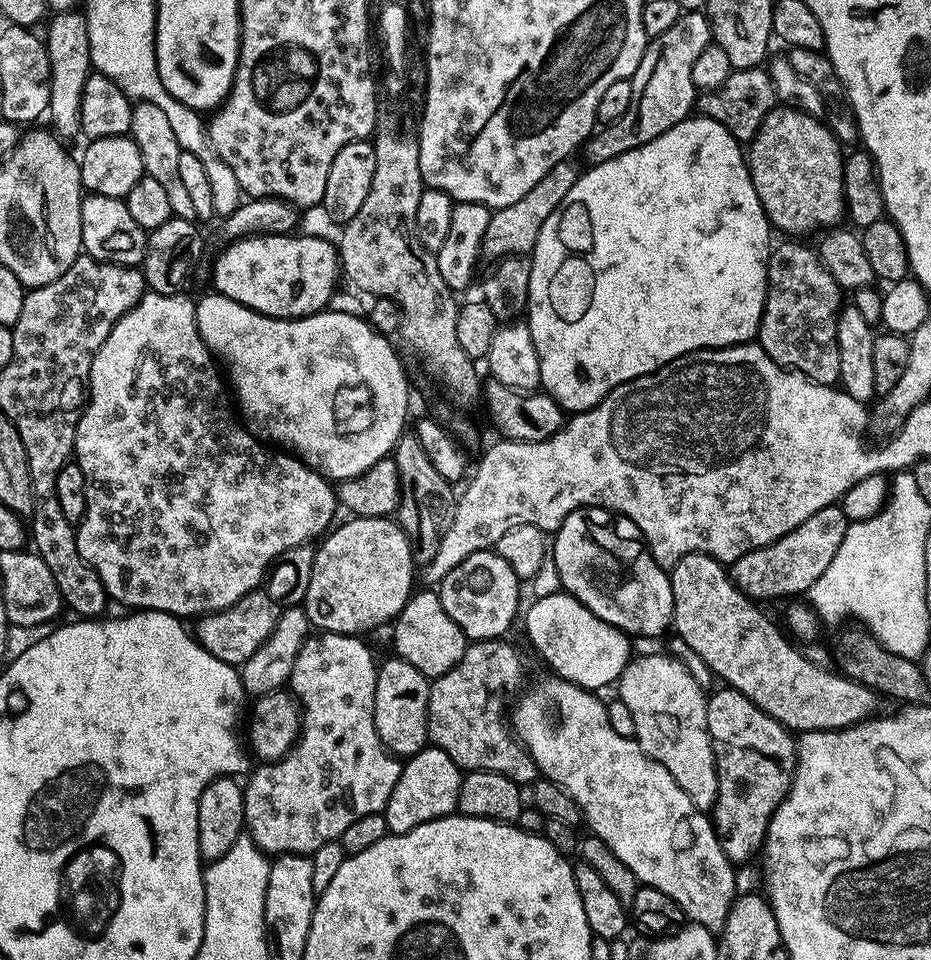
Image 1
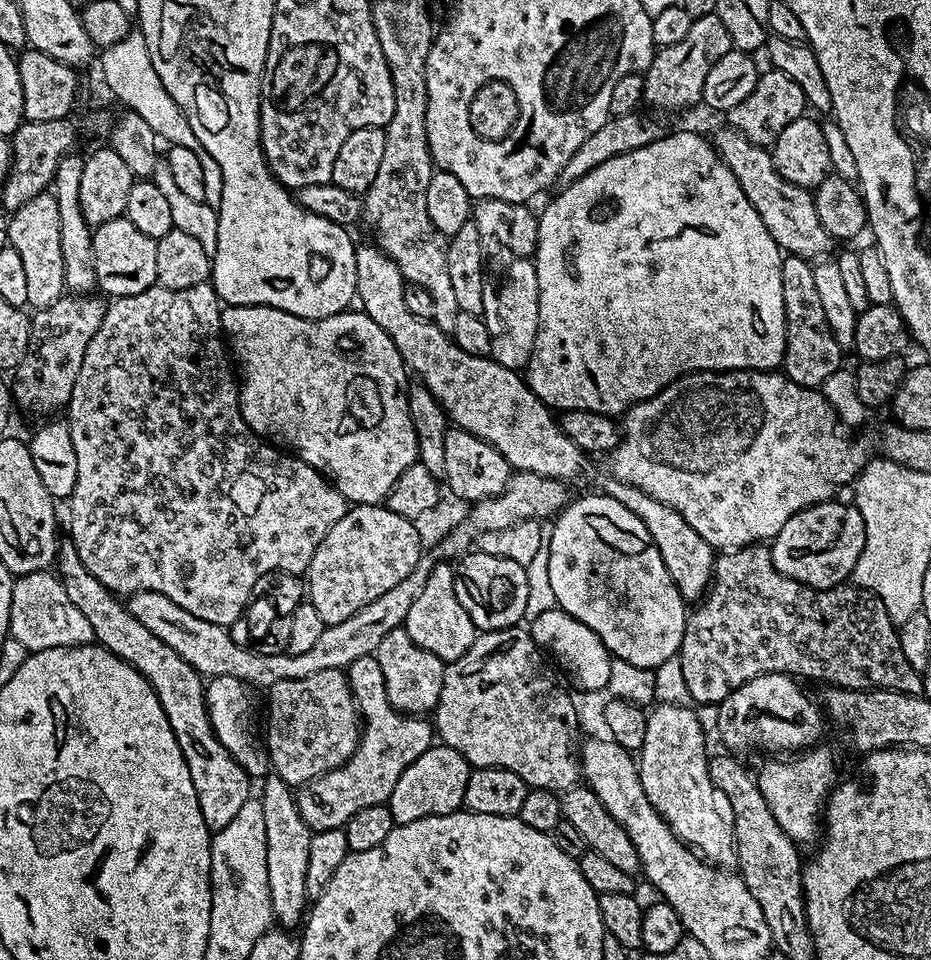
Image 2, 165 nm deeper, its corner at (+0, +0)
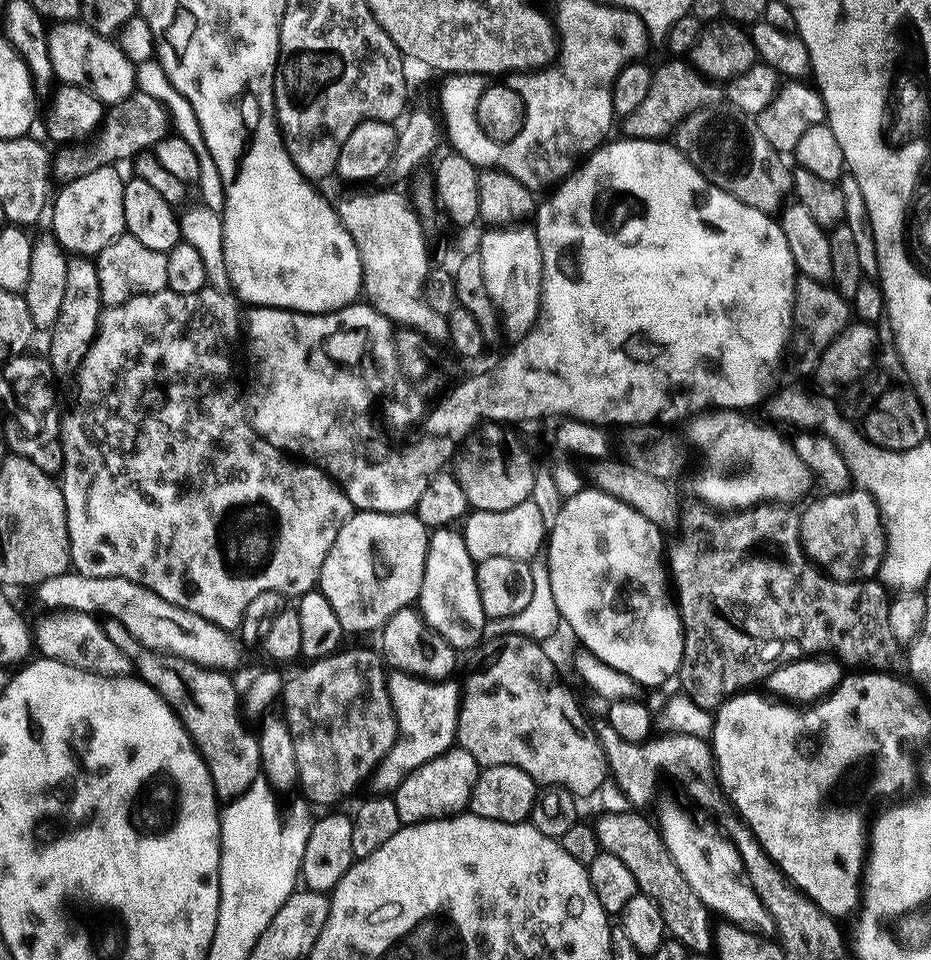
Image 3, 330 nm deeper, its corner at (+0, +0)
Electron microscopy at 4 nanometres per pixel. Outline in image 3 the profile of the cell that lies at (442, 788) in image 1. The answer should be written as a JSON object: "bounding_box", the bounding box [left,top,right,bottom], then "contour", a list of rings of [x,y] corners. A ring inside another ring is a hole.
{"bounding_box":[394,746,482,825],"contour":[[[458,746],[447,748],[442,754],[438,754],[438,758],[430,758],[430,762],[415,768],[396,787],[394,793],[401,825],[420,824],[423,820],[442,820],[446,816],[463,813],[481,771],[482,766],[474,762],[473,756],[466,754],[466,750]]]}

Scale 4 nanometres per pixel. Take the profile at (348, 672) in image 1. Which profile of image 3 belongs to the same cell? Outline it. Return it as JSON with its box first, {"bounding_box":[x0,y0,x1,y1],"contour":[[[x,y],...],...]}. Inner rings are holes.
{"bounding_box":[370,675,462,794],"contour":[[[405,675],[403,680],[404,688],[393,687],[390,692],[399,721],[399,735],[370,780],[370,784],[376,787],[373,789],[380,794],[395,793],[396,787],[415,768],[430,762],[430,758],[438,758],[438,754],[456,744],[456,727],[462,701],[461,685],[456,685],[452,678],[429,682],[423,678]]]}

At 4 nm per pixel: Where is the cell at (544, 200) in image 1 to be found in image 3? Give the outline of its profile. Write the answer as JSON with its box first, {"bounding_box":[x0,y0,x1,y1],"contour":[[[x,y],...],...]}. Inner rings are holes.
{"bounding_box":[622,58,717,140],"contour":[[[668,58],[665,64],[655,65],[650,82],[650,94],[638,110],[623,117],[622,124],[633,140],[658,140],[673,131],[673,128],[695,108],[708,106],[716,96],[717,85],[704,76],[699,69],[692,67],[684,58]]]}

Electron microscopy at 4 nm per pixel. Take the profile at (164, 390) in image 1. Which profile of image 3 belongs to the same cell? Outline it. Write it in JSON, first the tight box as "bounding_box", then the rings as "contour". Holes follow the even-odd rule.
{"bounding_box":[58,286,354,630],"contour":[[[207,286],[198,290],[198,294],[174,294],[165,290],[154,294],[135,296],[113,308],[105,307],[100,314],[100,325],[96,328],[96,337],[92,339],[92,345],[86,354],[86,358],[80,363],[78,373],[80,389],[76,392],[76,409],[65,418],[60,432],[58,428],[58,444],[60,440],[61,448],[59,448],[59,451],[64,457],[62,491],[64,493],[64,505],[66,506],[68,537],[70,538],[71,567],[79,572],[81,576],[89,576],[90,578],[126,578],[138,586],[146,586],[146,590],[154,590],[154,594],[158,594],[158,598],[166,598],[166,602],[170,602],[182,610],[190,610],[194,614],[206,618],[211,624],[229,630],[239,629],[242,618],[246,614],[246,606],[250,606],[251,600],[258,598],[258,594],[279,592],[281,597],[284,598],[288,598],[288,596],[299,598],[304,593],[313,591],[320,583],[322,562],[326,562],[326,554],[330,554],[330,546],[334,546],[334,538],[338,538],[338,530],[342,530],[342,526],[354,511],[350,498],[344,494],[343,487],[334,482],[324,469],[316,467],[311,462],[297,462],[291,455],[285,454],[281,449],[263,440],[256,429],[253,428],[250,419],[250,404],[249,401],[248,404],[244,401],[244,388],[240,385],[240,372],[236,369],[240,364],[240,348],[242,352],[242,316],[240,320],[240,308],[242,309],[241,301],[231,291],[219,292]]]}

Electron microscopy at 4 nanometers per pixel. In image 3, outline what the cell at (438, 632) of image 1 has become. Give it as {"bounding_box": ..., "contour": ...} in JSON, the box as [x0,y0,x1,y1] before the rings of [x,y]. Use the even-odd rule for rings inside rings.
{"bounding_box":[418,527,486,650],"contour":[[[455,527],[437,528],[429,535],[418,611],[424,615],[425,622],[457,650],[474,647],[484,634],[486,617],[482,598],[478,598],[476,565],[477,561],[470,558],[470,550],[466,550],[463,535]]]}

